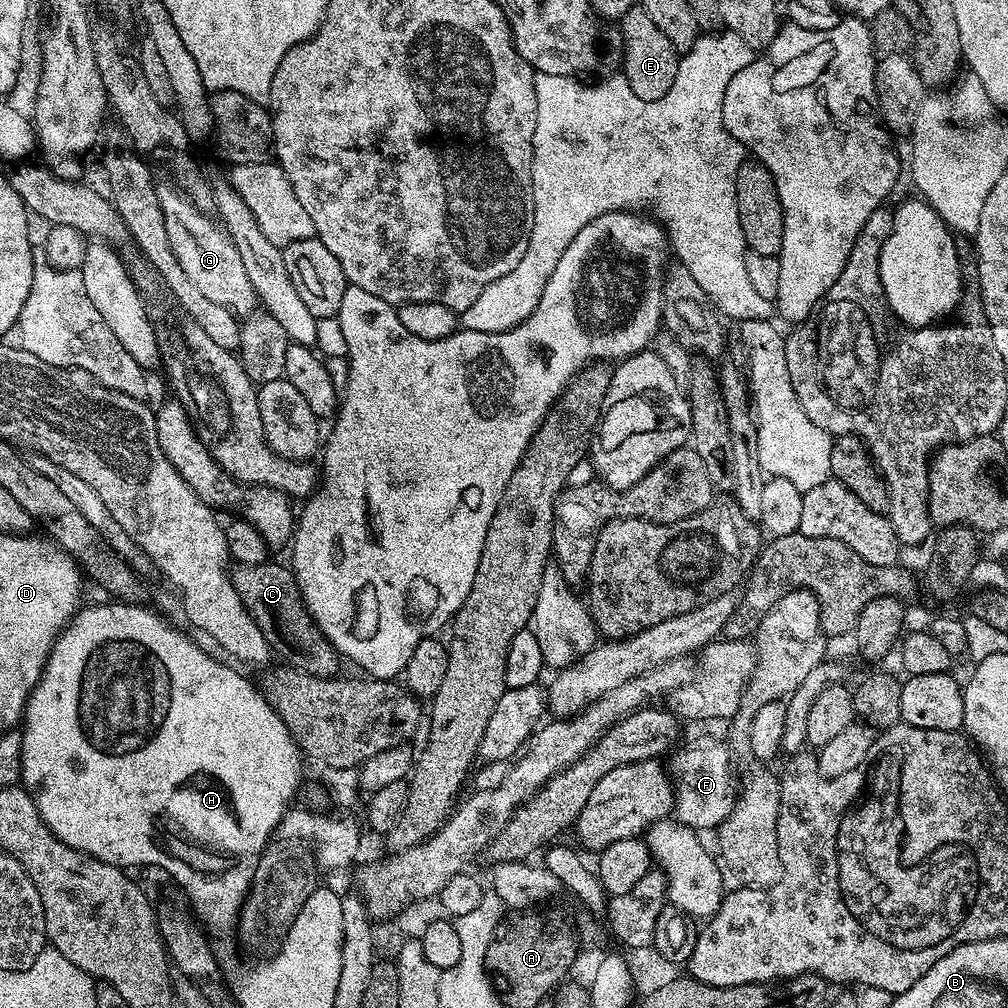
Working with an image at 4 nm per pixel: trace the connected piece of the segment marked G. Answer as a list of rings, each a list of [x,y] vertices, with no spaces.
[[[157,183],[154,195],[160,203],[166,238],[170,238],[170,250],[174,250],[174,258],[186,272],[186,278],[198,286],[198,294],[240,318],[255,311],[258,308],[256,291],[254,286],[250,286],[246,266],[242,266],[242,258],[223,227],[207,213],[200,212],[175,183]]]

